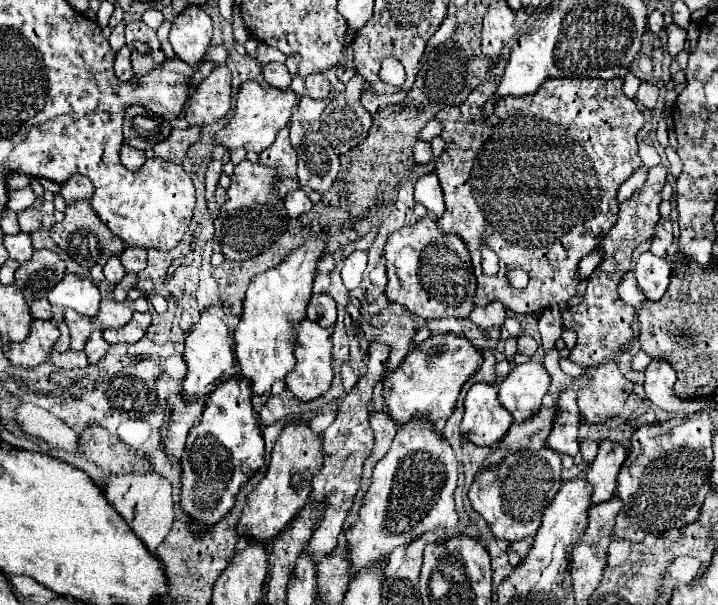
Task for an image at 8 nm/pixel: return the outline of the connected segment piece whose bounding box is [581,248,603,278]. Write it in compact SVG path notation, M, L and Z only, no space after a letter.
M595 248L591 254L587 254L585 258L583 258L583 262L581 262L581 278L587 278L597 266L599 266L599 262L601 262L601 250L599 248Z

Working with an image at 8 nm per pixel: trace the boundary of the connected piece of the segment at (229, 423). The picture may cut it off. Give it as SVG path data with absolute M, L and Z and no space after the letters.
M233 376L209 394L203 420L191 428L187 448L181 458L181 508L191 516L193 524L197 524L197 530L199 526L205 530L207 526L217 524L225 512L233 508L241 484L247 482L249 476L263 466L263 462L261 420L251 406L249 380Z

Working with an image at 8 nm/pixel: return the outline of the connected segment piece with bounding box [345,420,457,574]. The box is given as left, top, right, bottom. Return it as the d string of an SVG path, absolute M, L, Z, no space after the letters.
M429 420L403 424L393 438L391 450L373 470L373 482L365 494L357 524L345 534L353 574L375 562L383 562L395 546L415 540L437 526L455 528L455 488L457 458L451 444L435 430L435 424L429 424Z

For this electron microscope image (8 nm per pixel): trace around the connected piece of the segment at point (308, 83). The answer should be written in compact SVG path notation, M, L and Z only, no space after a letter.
M325 72L309 74L309 76L305 78L305 88L307 88L307 94L309 94L311 98L325 98L325 96L329 94L329 90L331 90Z

